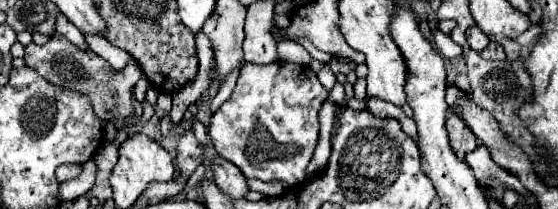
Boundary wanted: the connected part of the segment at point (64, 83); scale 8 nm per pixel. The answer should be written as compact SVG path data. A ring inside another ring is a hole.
M56 33L44 45L30 43L26 47L24 61L28 67L38 71L46 81L50 81L62 89L76 89L76 91L88 95L92 99L92 107L96 109L96 115L100 117L102 123L114 121L118 117L128 119L134 113L130 89L136 85L136 81L142 77L142 73L140 73L140 67L132 59L126 65L126 69L114 71L102 57L98 57L94 53L84 53L82 49L76 49L76 45L72 45L66 37ZM108 101L112 101L112 115L104 113L104 105L108 105Z

